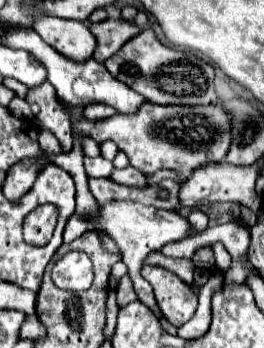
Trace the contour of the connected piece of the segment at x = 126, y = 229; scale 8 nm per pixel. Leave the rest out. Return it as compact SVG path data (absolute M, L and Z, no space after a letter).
M111 202L107 206L99 206L99 222L97 224L91 224L91 222L79 218L77 214L73 214L69 218L67 226L65 226L63 242L69 244L75 238L79 238L85 230L95 230L95 228L105 230L117 242L117 246L123 252L123 262L129 268L129 276L131 276L131 282L133 282L133 288L135 288L137 298L148 308L151 308L158 319L163 318L163 314L161 314L161 310L159 310L159 306L157 305L153 288L145 282L145 278L139 276L141 264L143 264L145 256L151 250L159 250L159 248L163 248L169 242L179 242L179 240L183 240L187 236L191 236L191 224L189 224L189 220L183 218L179 212L157 210L153 206L143 206L143 204L137 204L137 202L133 202L133 204L131 202Z

